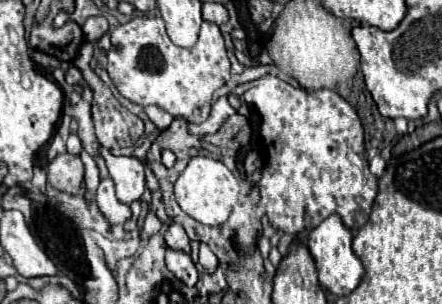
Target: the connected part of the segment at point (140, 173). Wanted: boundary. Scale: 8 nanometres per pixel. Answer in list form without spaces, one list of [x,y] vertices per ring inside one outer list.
[[[100,147],[98,153],[104,157],[110,177],[116,185],[116,197],[120,203],[130,205],[138,201],[146,189],[144,165],[136,157],[114,157],[108,149]]]

